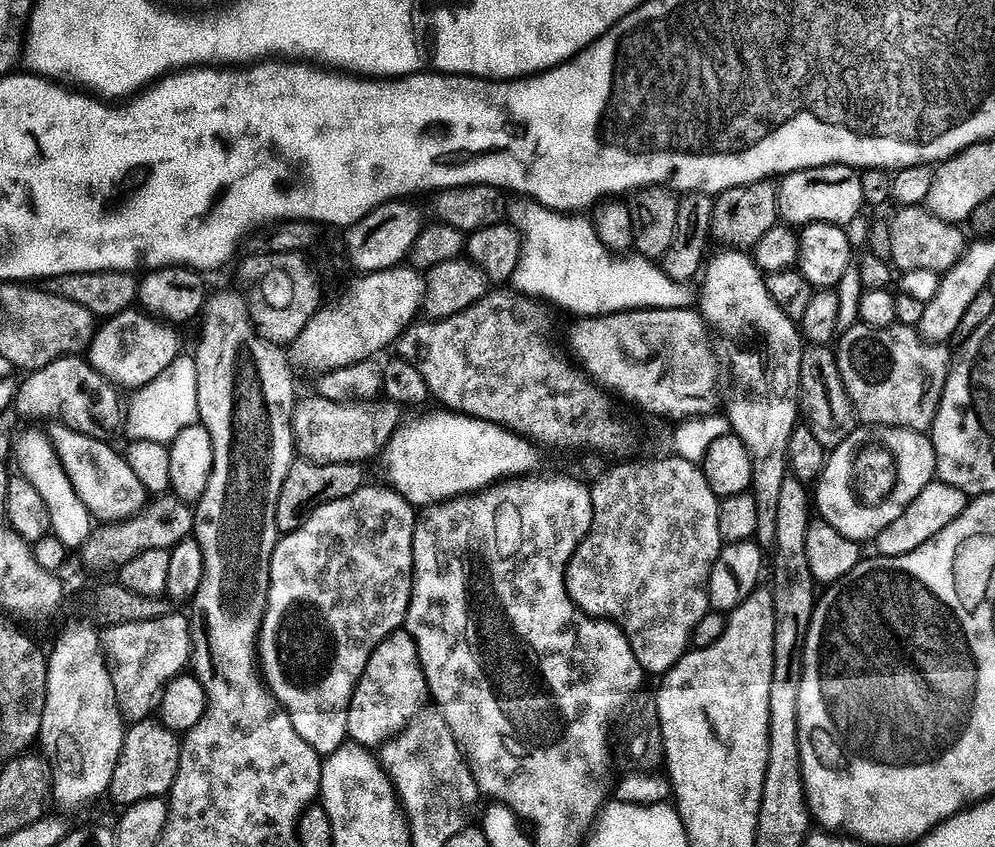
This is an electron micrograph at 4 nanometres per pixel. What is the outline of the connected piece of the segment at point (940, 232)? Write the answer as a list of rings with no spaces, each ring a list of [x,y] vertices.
[[[903,207],[890,220],[890,246],[888,256],[897,273],[930,270],[946,273],[959,264],[966,251],[966,236],[957,225],[937,219],[921,207]]]

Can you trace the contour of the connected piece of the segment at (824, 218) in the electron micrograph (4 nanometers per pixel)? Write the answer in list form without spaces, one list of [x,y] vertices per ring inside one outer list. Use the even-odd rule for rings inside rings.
[[[830,162],[825,168],[801,168],[789,171],[780,183],[780,216],[785,225],[807,226],[810,224],[843,225],[847,216],[852,216],[864,200],[860,189],[861,173],[847,168],[842,162]]]

